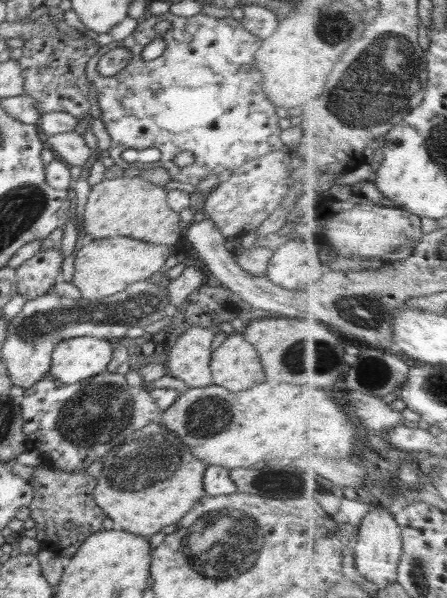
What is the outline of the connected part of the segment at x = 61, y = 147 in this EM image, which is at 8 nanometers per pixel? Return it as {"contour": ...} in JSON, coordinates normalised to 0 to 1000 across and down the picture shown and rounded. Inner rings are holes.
{"contour":[[[181,217],[139,221],[96,227],[101,241],[112,246],[125,264],[157,278],[186,279],[204,261]]]}

